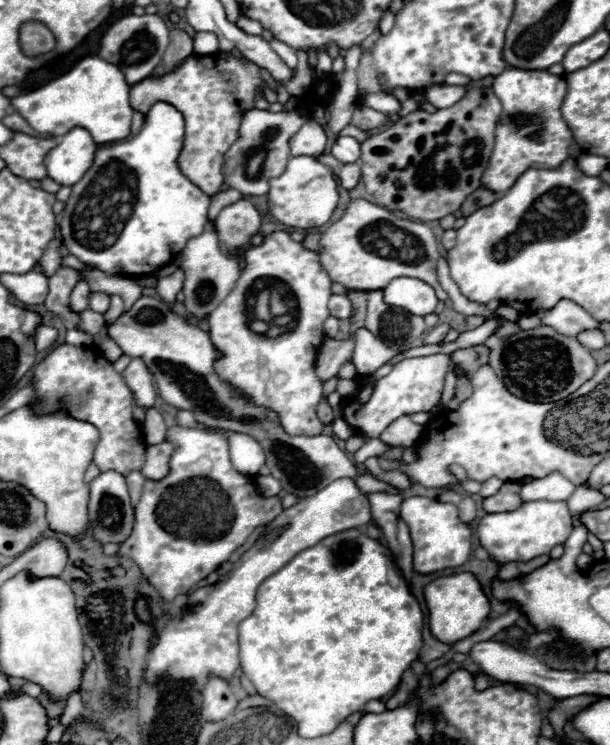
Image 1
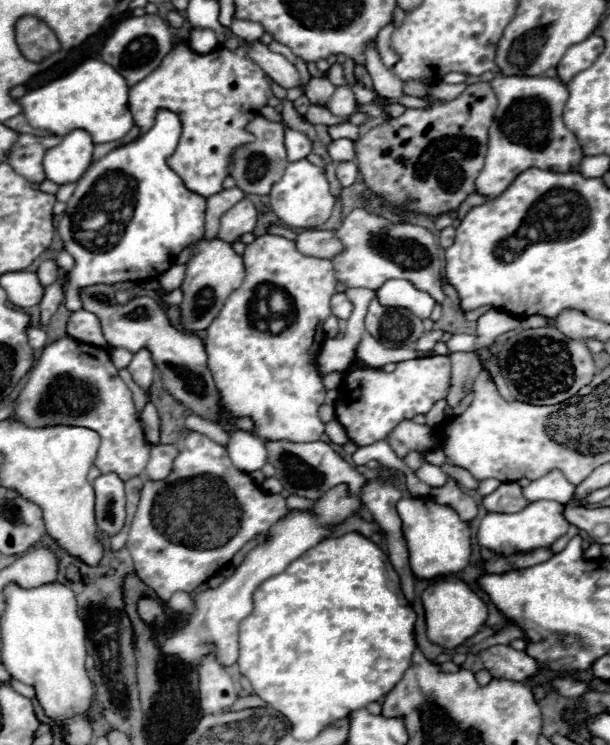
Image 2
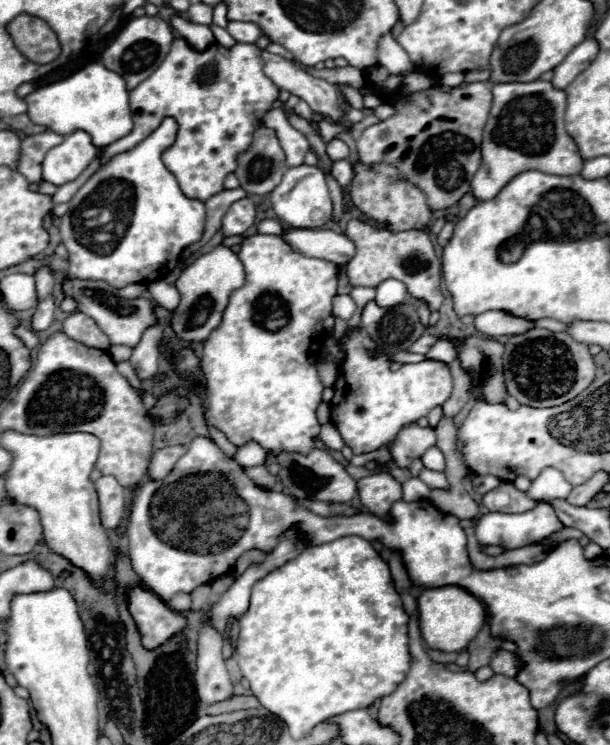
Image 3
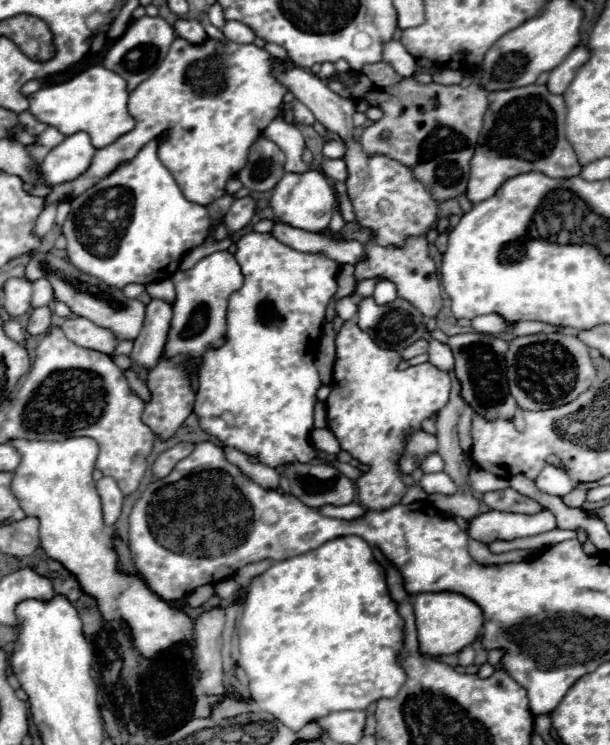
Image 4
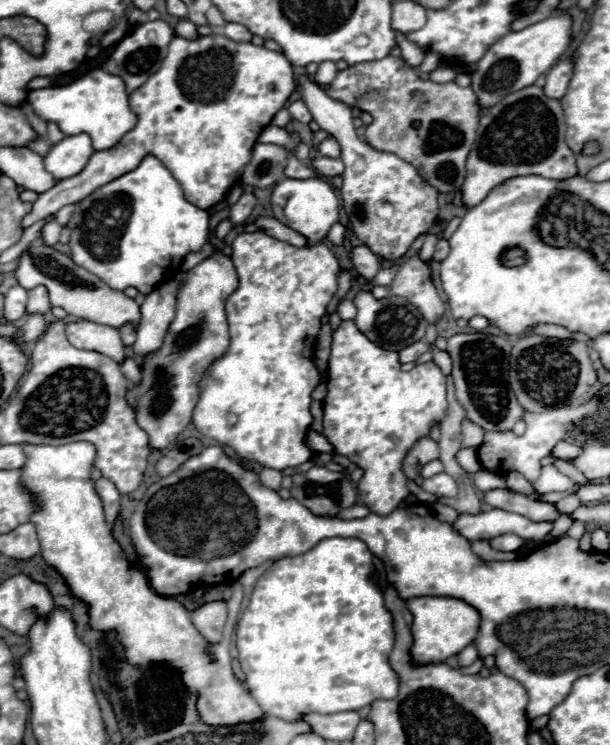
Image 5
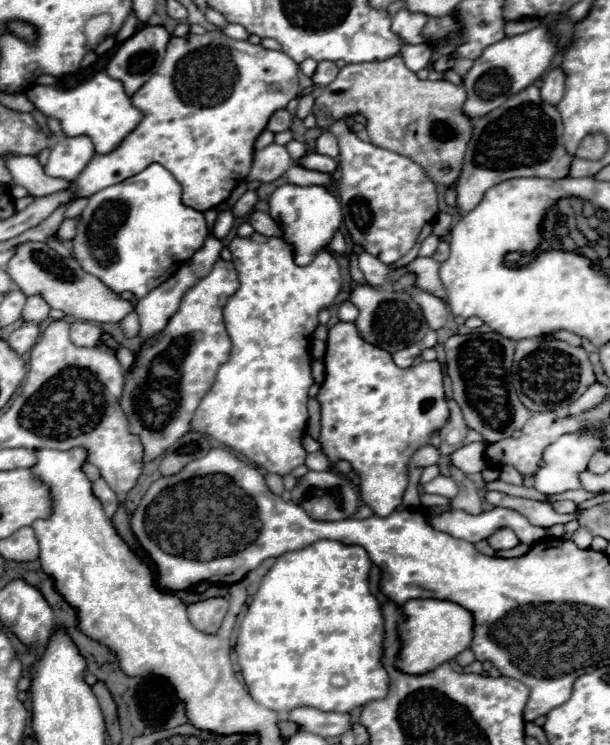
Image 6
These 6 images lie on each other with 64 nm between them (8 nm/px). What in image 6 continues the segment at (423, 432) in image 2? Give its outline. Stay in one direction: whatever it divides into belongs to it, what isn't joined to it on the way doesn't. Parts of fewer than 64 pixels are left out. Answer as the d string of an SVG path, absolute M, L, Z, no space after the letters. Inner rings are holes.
M426 444L422 448L418 448L410 462L408 462L408 476L410 476L410 482L412 484L418 484L418 478L422 474L422 470L430 464L436 464L436 448L432 444Z

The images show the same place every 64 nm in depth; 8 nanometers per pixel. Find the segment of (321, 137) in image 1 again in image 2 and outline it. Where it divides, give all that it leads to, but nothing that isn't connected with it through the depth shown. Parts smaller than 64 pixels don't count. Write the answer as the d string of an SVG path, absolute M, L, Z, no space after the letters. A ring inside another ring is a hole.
M288 128L286 130L286 150L288 150L288 160L302 160L312 152L312 140L298 130Z

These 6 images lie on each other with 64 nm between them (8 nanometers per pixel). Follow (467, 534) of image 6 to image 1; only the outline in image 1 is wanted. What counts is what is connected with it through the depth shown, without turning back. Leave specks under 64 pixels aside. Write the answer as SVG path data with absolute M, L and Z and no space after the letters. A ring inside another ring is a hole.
M524 502L520 508L502 514L486 514L478 524L478 540L486 548L490 560L498 566L508 562L528 562L536 556L550 554L558 544L564 544L572 532L572 516L566 502Z

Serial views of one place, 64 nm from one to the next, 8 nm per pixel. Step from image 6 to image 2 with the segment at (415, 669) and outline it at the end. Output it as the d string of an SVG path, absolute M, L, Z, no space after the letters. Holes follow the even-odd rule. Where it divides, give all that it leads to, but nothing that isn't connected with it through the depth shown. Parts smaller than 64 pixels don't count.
M442 578L436 580L422 592L422 604L426 610L426 632L434 644L440 644L448 650L458 648L464 640L474 636L488 616L486 602L478 596L478 592L460 578Z

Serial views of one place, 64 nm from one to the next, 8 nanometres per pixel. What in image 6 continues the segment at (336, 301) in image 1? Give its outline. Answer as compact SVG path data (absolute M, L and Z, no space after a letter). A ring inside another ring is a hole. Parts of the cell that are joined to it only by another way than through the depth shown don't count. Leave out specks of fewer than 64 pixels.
M342 302L338 308L338 318L342 322L354 322L358 316L358 308L352 302Z

